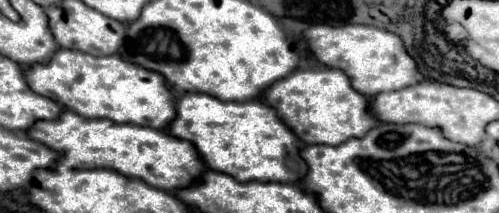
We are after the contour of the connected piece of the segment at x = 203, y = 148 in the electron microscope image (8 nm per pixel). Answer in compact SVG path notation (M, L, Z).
M186 92L180 98L176 98L176 118L172 120L172 126L166 128L168 134L176 134L176 138L188 138L188 142L196 142L196 150L204 154L204 162L208 162L210 170L228 174L236 178L238 182L248 180L260 180L260 182L300 182L308 170L306 162L300 158L302 142L288 130L280 118L276 116L276 110L266 106L260 100L248 100L248 102L220 102L214 96L200 94L200 92Z

